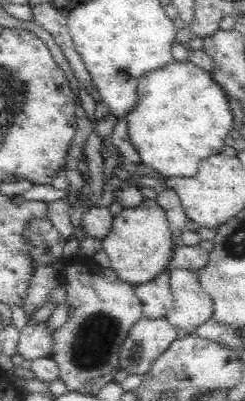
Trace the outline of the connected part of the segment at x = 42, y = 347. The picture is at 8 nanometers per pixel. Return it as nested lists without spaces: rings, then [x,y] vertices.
[[[29,320],[19,338],[19,354],[26,360],[49,357],[53,348],[53,329],[48,321]]]

